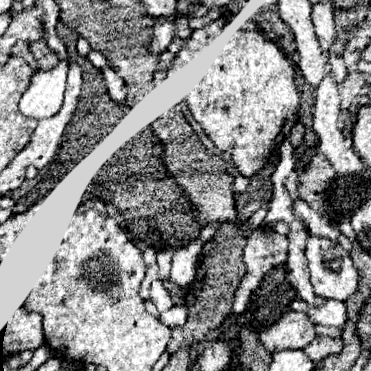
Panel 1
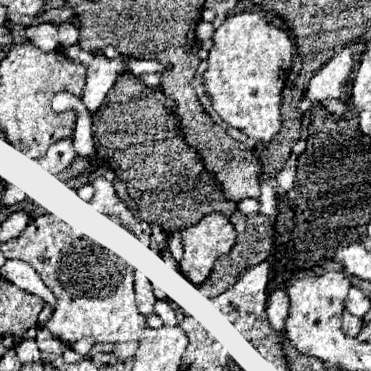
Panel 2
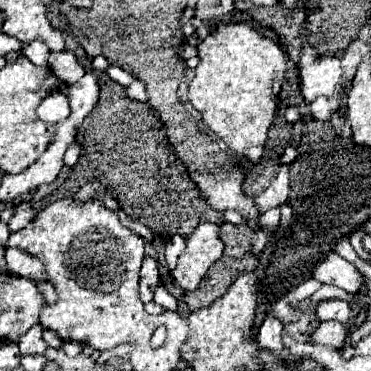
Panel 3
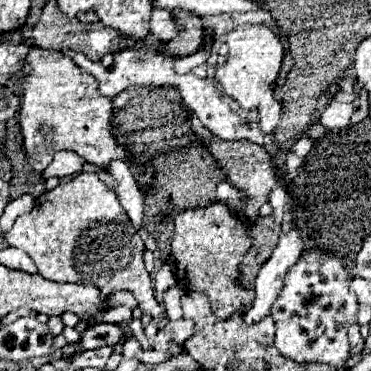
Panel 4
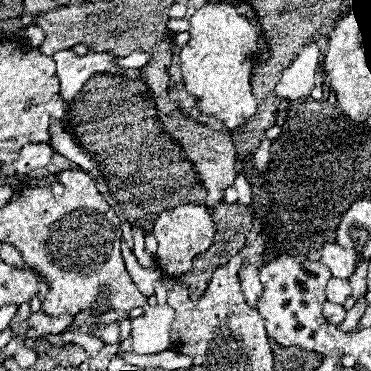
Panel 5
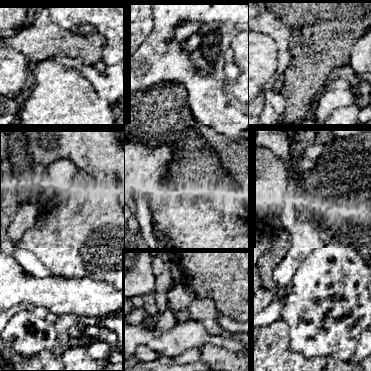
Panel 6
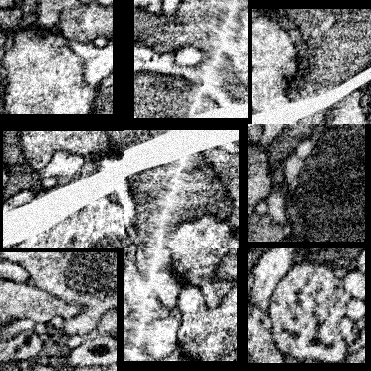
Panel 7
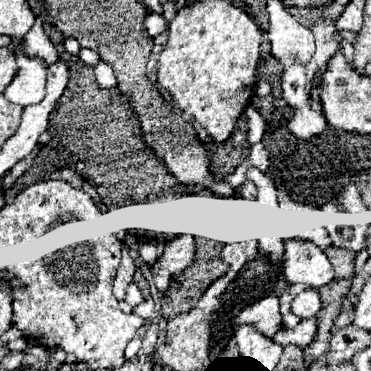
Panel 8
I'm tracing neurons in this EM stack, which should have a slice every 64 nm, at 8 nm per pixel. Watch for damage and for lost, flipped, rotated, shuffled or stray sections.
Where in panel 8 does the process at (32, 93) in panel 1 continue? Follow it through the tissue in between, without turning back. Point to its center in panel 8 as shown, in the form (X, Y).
(28, 88)

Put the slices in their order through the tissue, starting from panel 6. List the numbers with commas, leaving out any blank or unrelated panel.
6, 4, 7, 5, 2, 3, 8, 1

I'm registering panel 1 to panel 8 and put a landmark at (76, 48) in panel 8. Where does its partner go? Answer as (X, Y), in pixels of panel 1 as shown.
(91, 53)

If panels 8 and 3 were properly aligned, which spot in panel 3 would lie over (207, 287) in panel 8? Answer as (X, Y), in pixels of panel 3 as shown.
(229, 283)

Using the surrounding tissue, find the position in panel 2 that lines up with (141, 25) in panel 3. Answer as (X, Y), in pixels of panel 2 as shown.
(150, 12)

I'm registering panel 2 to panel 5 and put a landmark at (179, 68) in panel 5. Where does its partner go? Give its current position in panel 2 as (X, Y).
(211, 75)

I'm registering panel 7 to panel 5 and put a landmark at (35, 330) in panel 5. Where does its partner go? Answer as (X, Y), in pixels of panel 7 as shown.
(43, 349)

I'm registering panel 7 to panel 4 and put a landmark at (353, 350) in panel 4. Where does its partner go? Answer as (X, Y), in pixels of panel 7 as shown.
(347, 344)

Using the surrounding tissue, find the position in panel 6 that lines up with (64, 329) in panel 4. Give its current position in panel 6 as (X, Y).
(67, 328)

